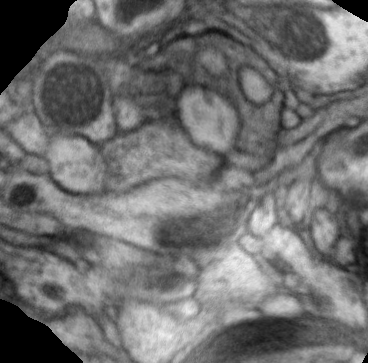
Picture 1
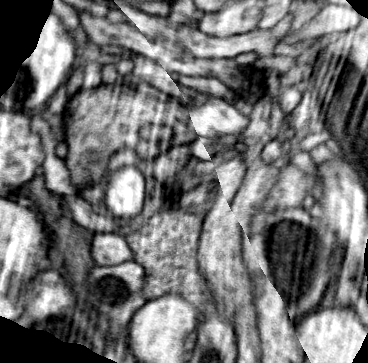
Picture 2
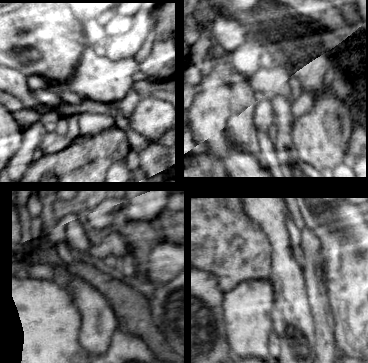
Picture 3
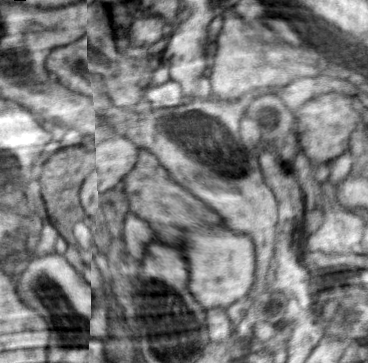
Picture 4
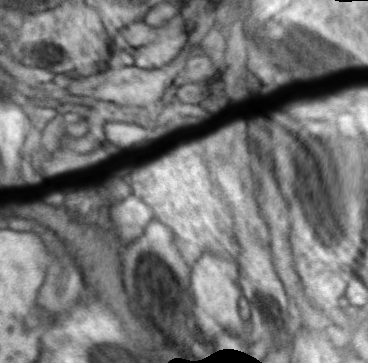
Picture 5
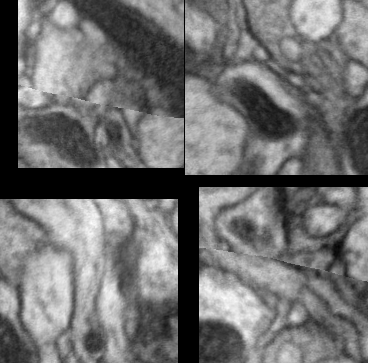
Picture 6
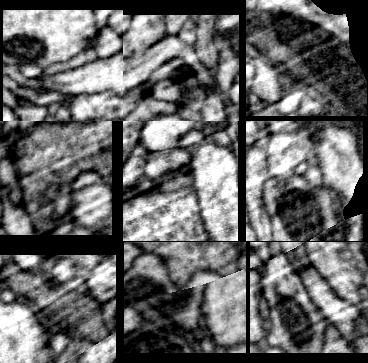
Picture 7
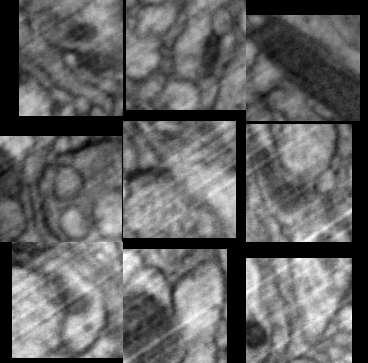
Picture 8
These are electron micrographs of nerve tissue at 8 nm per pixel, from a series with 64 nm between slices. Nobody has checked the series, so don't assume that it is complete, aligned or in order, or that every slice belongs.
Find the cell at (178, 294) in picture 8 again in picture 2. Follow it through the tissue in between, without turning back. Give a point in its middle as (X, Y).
(159, 328)

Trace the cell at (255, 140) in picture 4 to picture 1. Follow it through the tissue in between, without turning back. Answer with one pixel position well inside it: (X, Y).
(185, 268)

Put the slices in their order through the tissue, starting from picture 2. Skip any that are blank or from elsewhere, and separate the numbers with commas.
2, 7, 5, 3, 8, 1, 6, 4

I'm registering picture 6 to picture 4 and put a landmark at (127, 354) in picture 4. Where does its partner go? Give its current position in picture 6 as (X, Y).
(327, 170)

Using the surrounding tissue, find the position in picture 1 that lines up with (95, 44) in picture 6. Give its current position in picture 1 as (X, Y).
(229, 315)

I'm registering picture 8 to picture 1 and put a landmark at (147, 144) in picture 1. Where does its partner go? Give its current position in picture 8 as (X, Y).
(152, 221)

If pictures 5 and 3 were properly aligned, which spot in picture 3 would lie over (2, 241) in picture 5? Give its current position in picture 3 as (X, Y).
(34, 290)

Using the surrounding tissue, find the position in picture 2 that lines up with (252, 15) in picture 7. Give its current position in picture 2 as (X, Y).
(329, 47)

